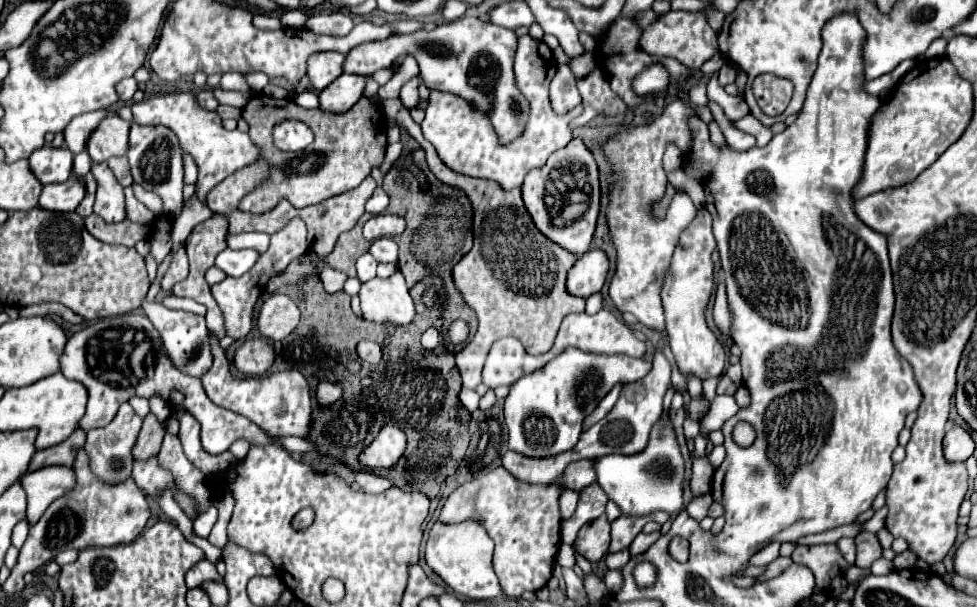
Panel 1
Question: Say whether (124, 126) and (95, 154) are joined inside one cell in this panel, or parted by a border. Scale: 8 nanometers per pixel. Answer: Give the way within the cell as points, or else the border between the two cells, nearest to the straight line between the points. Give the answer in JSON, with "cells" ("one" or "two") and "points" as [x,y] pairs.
{"cells":"one","points":[[92,146]]}

